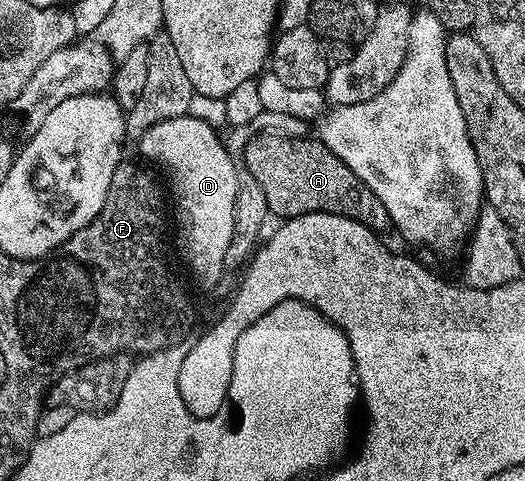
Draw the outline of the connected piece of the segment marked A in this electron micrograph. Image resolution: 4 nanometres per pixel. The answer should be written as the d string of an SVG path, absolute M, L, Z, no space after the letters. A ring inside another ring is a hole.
M255 131L247 138L243 151L245 167L261 185L269 214L277 215L279 219L290 219L310 213L328 213L353 219L376 235L383 235L386 229L390 230L391 216L389 211L385 211L381 199L377 199L377 195L373 195L373 191L369 191L369 187L365 187L365 183L357 179L357 175L353 175L353 171L349 171L349 167L345 167L345 163L341 163L341 159L337 159L337 155L333 155L333 151L325 147L322 141L310 139L311 137L307 135L286 137L278 131Z

